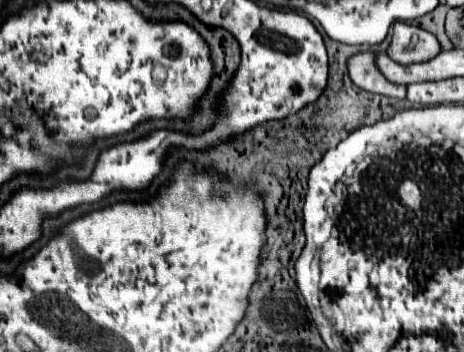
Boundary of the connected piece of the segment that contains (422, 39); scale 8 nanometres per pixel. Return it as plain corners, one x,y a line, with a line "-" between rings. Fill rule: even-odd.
397,22
393,26
391,44
387,48
387,54
401,64
413,64
413,62
425,62
437,56
441,50
437,38
429,32
425,32
419,26

